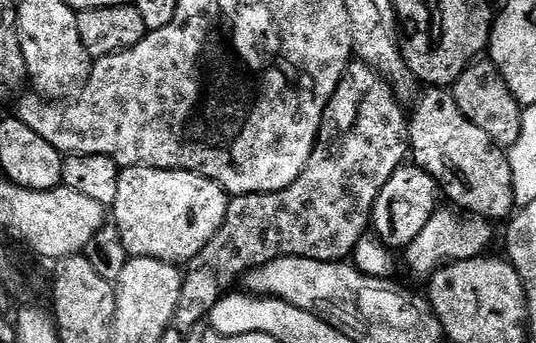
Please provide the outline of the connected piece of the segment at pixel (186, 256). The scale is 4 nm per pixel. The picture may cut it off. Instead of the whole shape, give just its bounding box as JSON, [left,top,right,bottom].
[111,164,230,264]

